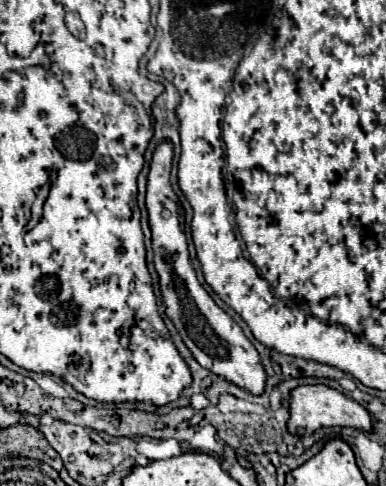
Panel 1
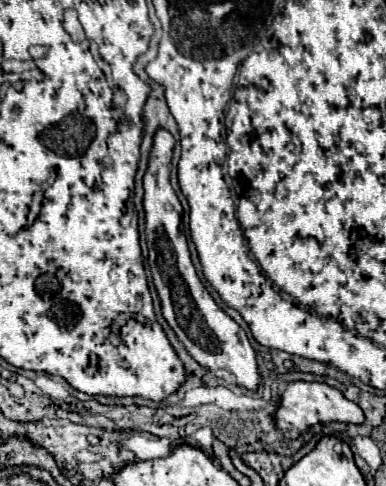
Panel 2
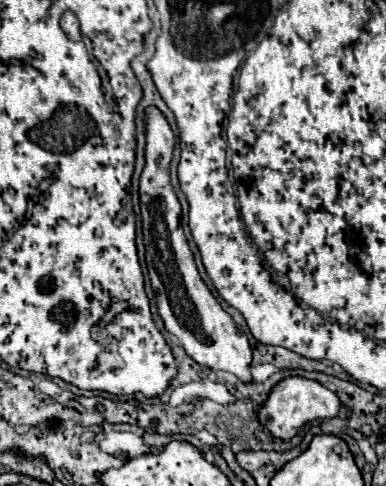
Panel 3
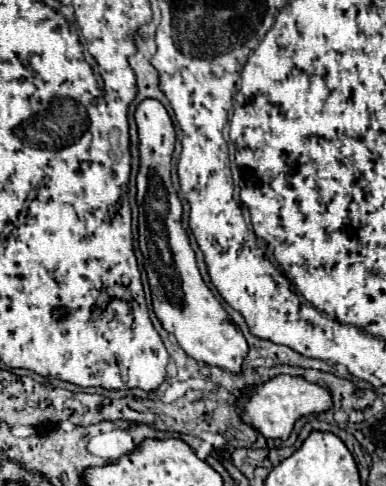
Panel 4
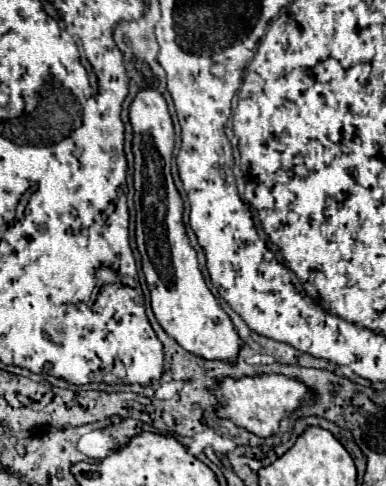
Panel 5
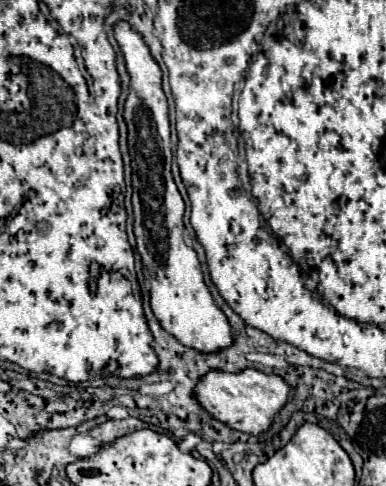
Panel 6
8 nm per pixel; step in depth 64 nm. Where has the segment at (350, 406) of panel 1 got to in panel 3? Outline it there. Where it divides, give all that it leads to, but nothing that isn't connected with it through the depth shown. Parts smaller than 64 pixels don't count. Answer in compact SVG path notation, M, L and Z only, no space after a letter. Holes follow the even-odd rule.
M288 376L280 380L276 386L272 386L266 400L262 402L260 424L264 424L264 428L268 428L274 438L290 440L296 436L298 428L304 422L316 420L316 418L332 418L338 414L338 410L340 410L340 400L332 390L328 390L320 382L306 380L302 376Z

